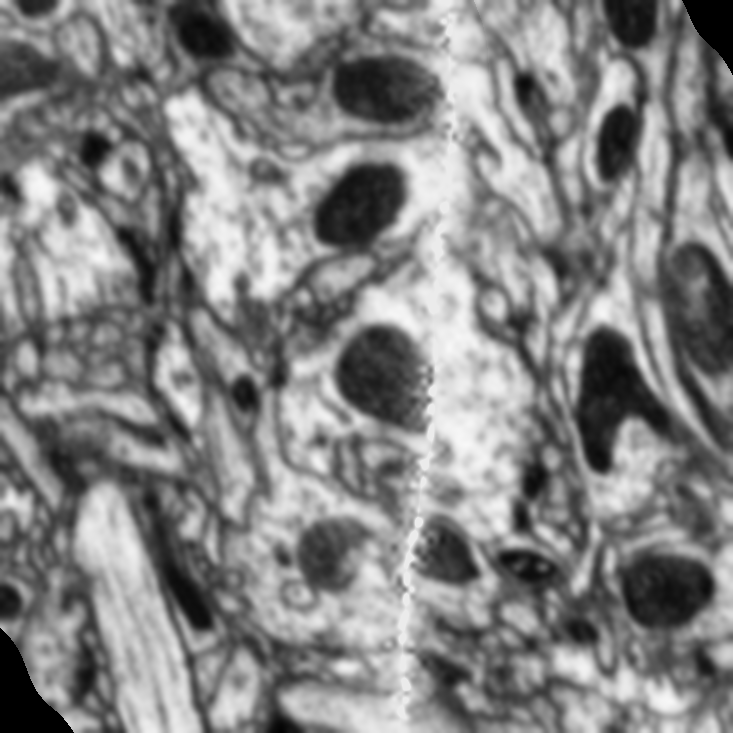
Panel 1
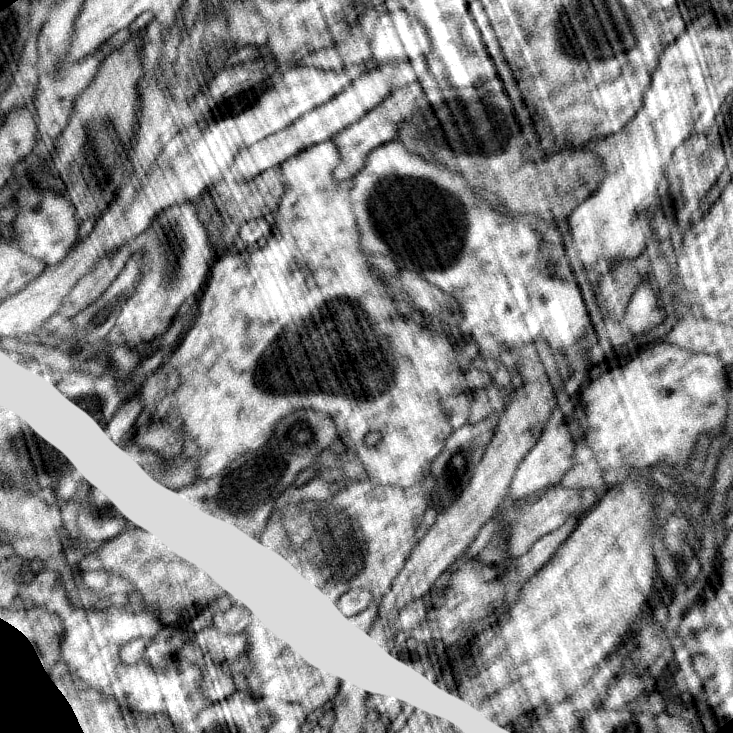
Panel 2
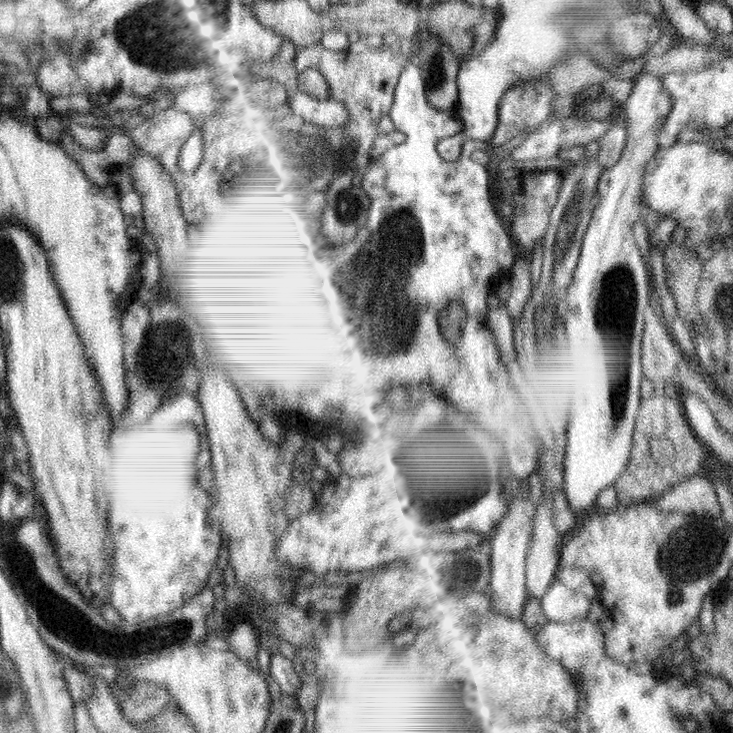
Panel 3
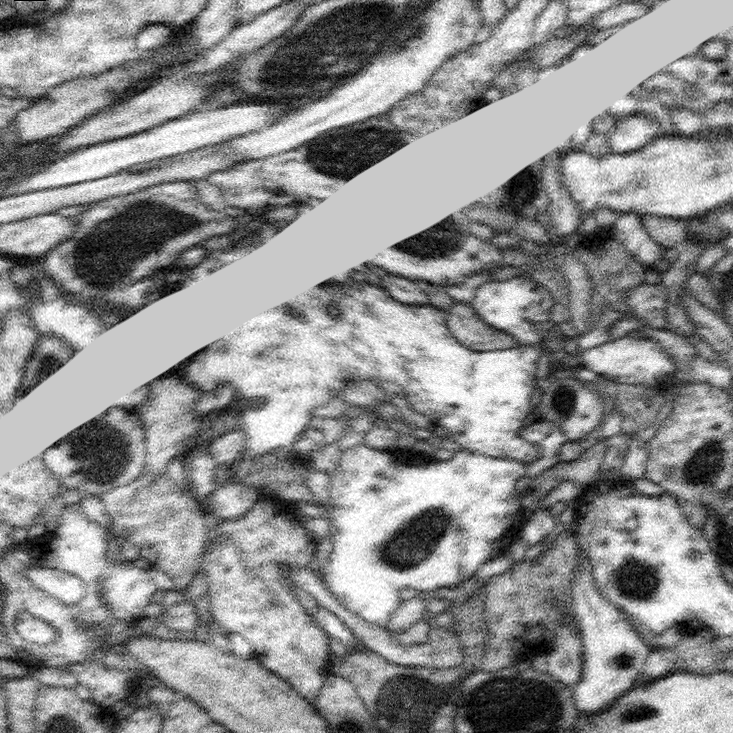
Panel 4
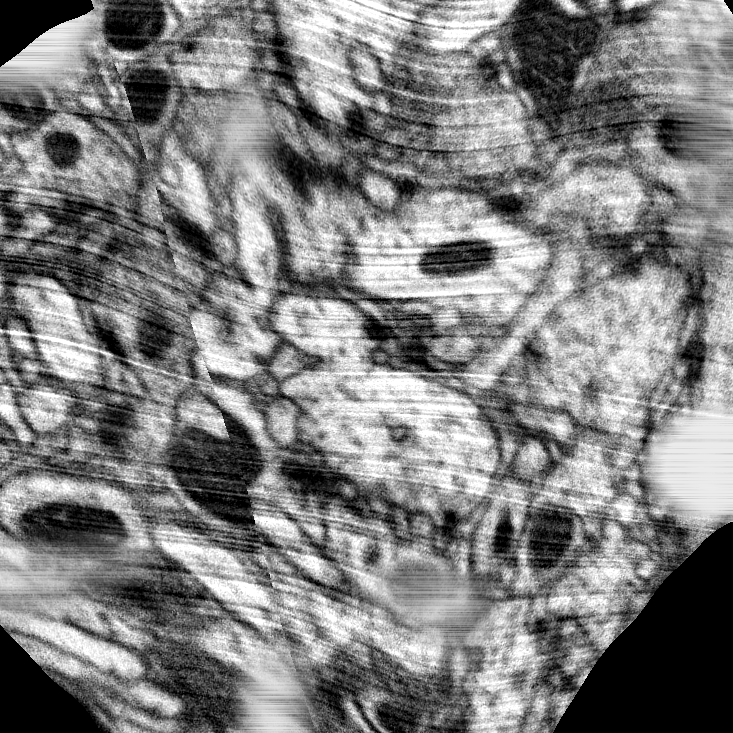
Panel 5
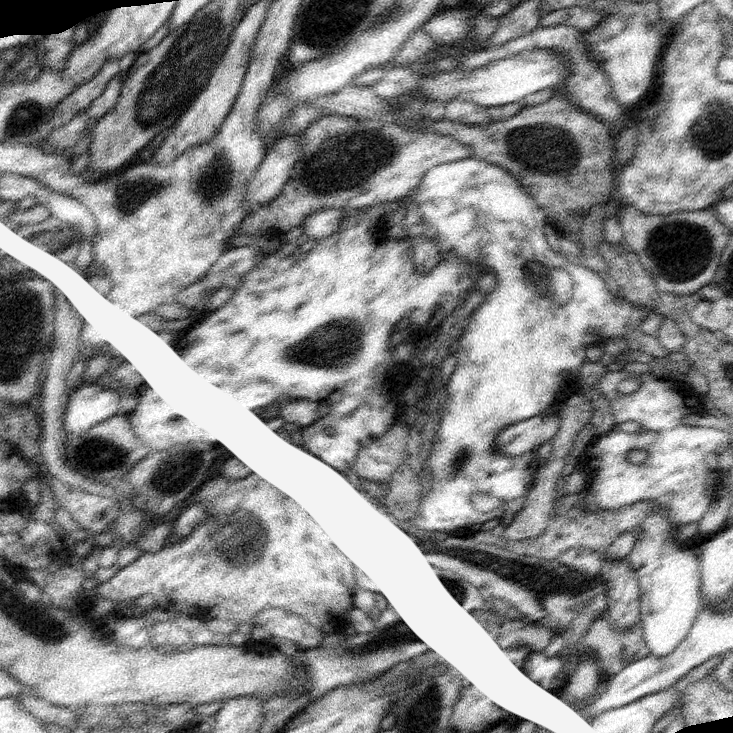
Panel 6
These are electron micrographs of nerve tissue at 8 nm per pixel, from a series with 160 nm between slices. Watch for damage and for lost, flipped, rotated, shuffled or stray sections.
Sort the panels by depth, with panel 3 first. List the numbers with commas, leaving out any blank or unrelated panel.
3, 2, 1, 6, 5, 4

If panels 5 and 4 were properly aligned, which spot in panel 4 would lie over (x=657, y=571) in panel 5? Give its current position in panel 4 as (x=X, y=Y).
(x=5, y=524)

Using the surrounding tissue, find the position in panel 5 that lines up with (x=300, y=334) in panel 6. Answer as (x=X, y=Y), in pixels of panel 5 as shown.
(x=400, y=425)

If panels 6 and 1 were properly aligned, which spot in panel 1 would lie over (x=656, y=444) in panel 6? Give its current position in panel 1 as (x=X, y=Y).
(x=70, y=211)

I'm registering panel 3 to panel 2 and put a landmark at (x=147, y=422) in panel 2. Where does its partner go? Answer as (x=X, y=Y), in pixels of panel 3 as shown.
(x=455, y=132)

